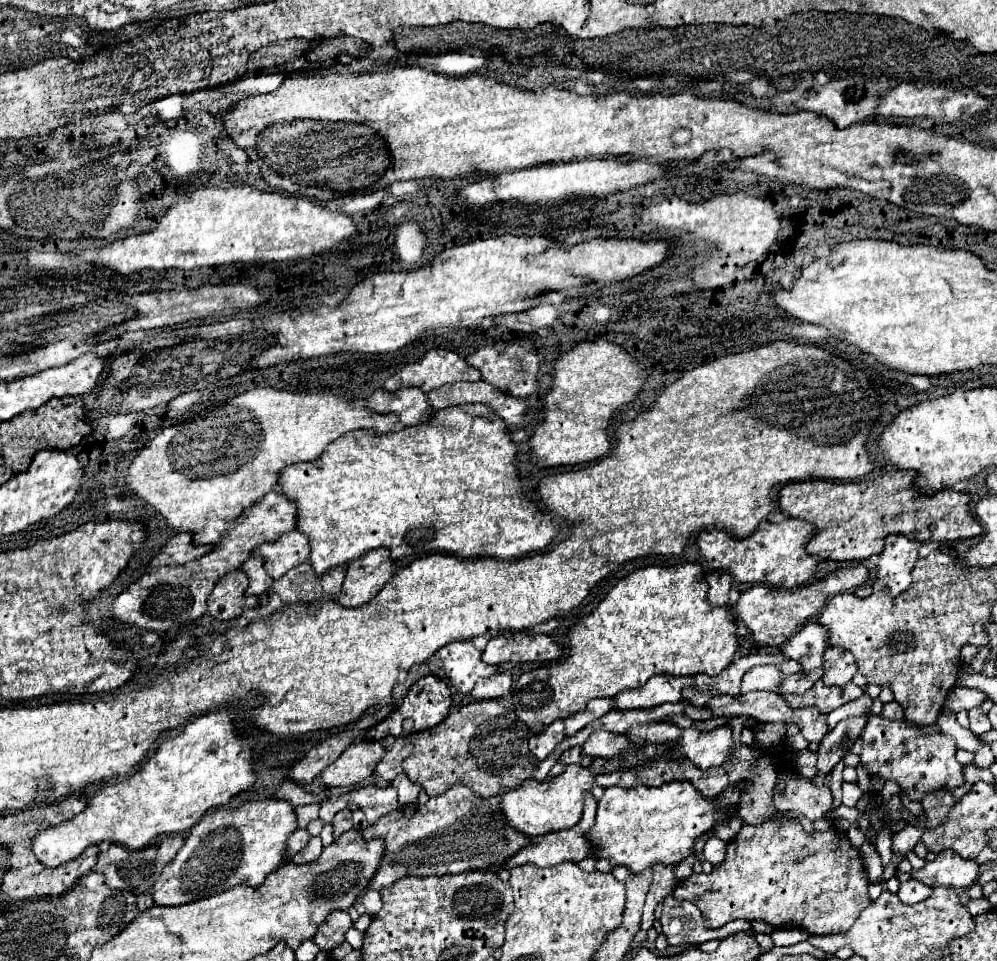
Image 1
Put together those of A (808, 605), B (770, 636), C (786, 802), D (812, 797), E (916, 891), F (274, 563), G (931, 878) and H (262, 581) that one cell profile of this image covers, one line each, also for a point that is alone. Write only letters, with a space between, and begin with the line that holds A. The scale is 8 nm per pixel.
A B
C D
E
F
G
H

